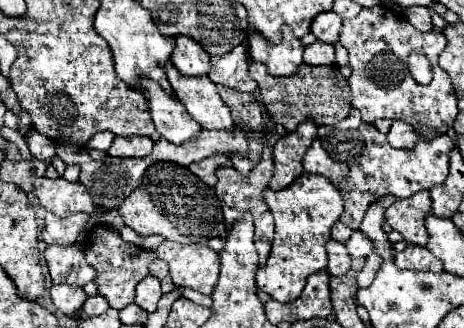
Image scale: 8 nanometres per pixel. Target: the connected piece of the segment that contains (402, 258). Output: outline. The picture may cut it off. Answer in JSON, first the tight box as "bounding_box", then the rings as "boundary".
{"bounding_box":[395,245,443,273],"boundary":[[[409,245],[401,253],[397,253],[395,255],[395,263],[397,263],[399,269],[433,271],[433,273],[441,273],[443,271],[441,261],[427,247],[421,247],[421,245]]]}

